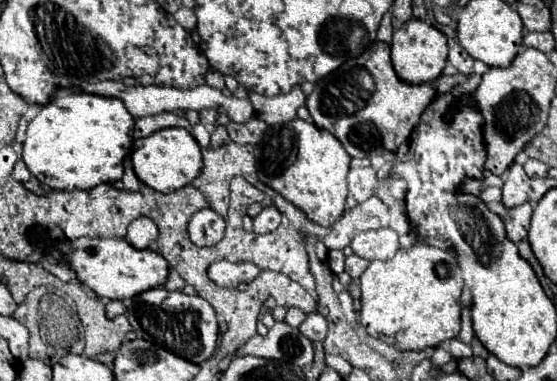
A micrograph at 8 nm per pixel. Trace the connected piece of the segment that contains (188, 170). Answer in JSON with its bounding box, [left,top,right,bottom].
[132,127,202,193]

